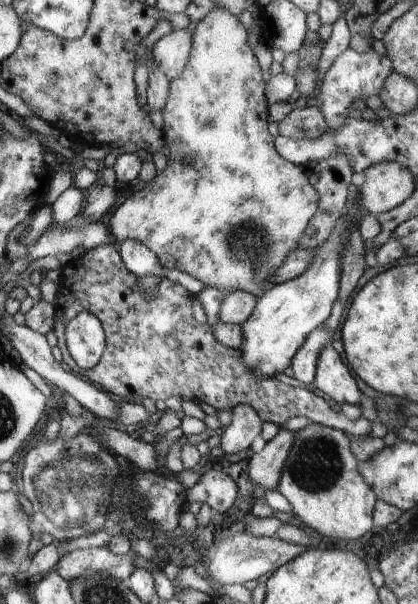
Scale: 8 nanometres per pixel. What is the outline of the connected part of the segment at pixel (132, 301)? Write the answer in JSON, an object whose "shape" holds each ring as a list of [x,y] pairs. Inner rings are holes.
{"shape":[[[100,245],[96,249],[87,250],[85,255],[72,258],[68,263],[61,266],[62,274],[59,279],[59,298],[53,304],[56,308],[56,325],[53,334],[57,337],[57,346],[62,352],[64,363],[70,367],[70,371],[77,376],[88,380],[92,385],[100,387],[106,393],[111,394],[119,401],[140,404],[145,399],[168,399],[168,397],[181,397],[183,400],[198,402],[200,405],[210,407],[212,412],[231,411],[238,403],[246,403],[258,414],[263,422],[272,422],[282,426],[292,417],[308,417],[310,421],[331,427],[350,435],[368,435],[372,431],[371,421],[364,417],[352,421],[343,412],[334,411],[321,394],[295,388],[272,377],[262,377],[252,373],[246,363],[242,352],[234,348],[226,347],[214,335],[213,328],[207,323],[198,323],[193,311],[193,294],[182,285],[162,278],[154,299],[142,291],[141,282],[134,272],[125,266],[121,258],[121,252],[114,245]],[[80,312],[88,312],[96,317],[96,323],[100,323],[105,333],[105,350],[100,361],[90,369],[82,369],[68,353],[65,327]]]}

